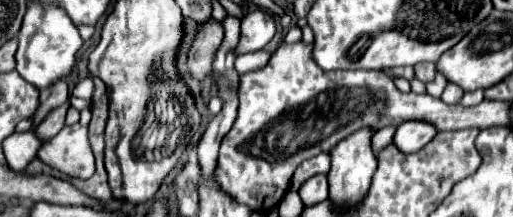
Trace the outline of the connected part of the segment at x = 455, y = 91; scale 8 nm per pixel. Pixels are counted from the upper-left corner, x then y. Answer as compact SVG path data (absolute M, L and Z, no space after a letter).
M448 83L446 89L444 89L444 93L442 93L442 101L444 101L444 103L450 103L450 105L456 105L456 103L460 103L462 95L464 95L462 87L458 87L458 85L454 85L454 83Z

